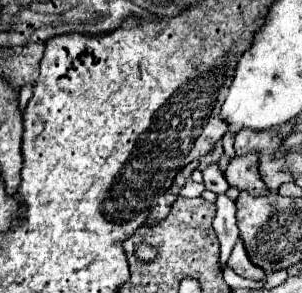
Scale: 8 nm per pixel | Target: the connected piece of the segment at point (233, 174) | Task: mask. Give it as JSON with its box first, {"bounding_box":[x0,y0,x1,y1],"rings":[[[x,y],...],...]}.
{"bounding_box":[225,150,267,196],"rings":[[[255,150],[249,154],[243,154],[243,156],[235,156],[225,170],[225,180],[231,186],[237,186],[239,190],[247,190],[247,192],[259,196],[267,188],[261,182],[257,168],[259,168],[259,154]]]}

